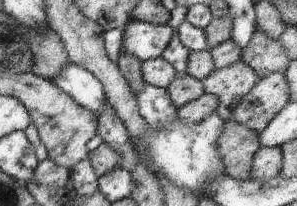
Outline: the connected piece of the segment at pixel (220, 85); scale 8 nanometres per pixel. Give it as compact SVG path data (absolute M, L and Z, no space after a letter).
M239 60L231 66L215 69L203 80L204 92L218 98L215 113L224 121L232 119L234 112L233 100L237 102L237 96L244 97L257 84L260 78L257 73Z

